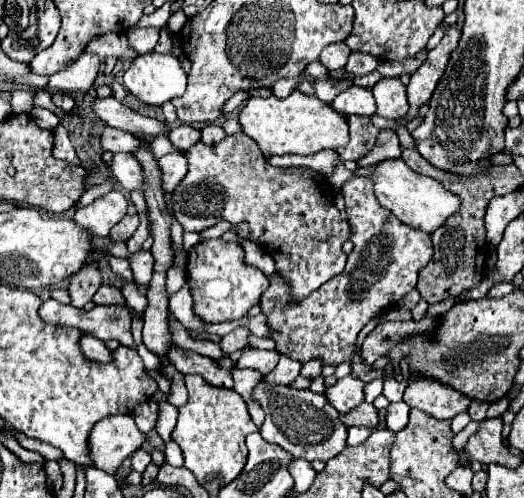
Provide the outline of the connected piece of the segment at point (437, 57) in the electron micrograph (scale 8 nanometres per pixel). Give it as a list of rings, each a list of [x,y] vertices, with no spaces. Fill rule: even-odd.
[[[458,25],[448,27],[446,35],[442,37],[442,41],[438,43],[436,49],[432,49],[426,57],[426,61],[412,73],[410,83],[408,83],[408,101],[410,101],[410,111],[408,111],[408,119],[404,119],[402,125],[406,125],[408,121],[412,121],[418,113],[418,107],[428,103],[428,99],[432,97],[432,91],[436,89],[436,83],[440,79],[440,75],[444,73],[444,67],[450,59],[450,53],[454,51],[454,47],[460,41],[462,31],[458,29]]]

